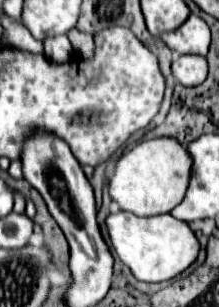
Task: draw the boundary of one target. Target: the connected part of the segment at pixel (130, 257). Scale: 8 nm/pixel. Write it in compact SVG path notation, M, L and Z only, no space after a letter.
M129 211L111 213L107 217L107 231L119 259L133 271L139 281L169 281L181 275L199 255L199 241L191 227L169 213L155 217L137 217Z

